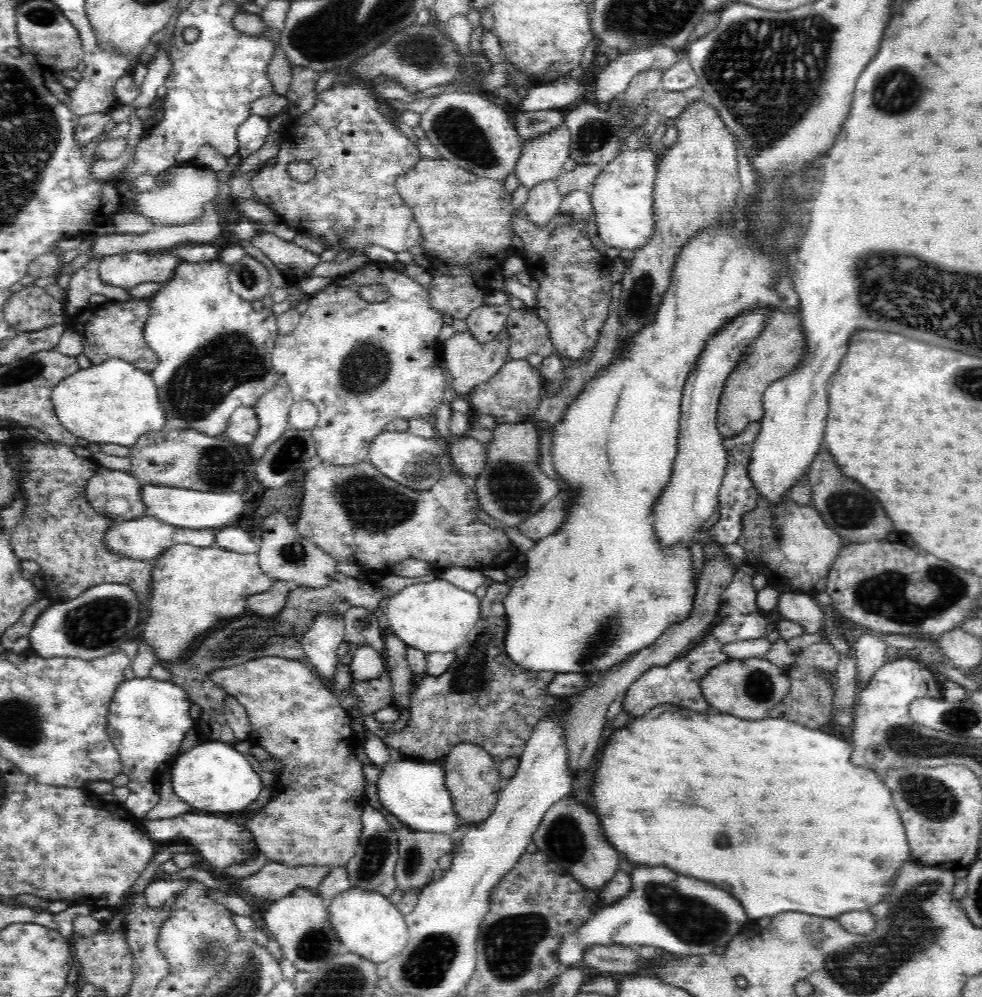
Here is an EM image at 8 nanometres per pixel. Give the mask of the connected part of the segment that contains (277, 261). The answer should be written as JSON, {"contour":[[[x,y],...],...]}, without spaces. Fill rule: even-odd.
{"contour":[[[260,232],[250,242],[264,252],[281,273],[291,276],[293,283],[306,277],[316,264],[320,264],[320,254],[298,247],[292,241],[283,240],[272,233]]]}

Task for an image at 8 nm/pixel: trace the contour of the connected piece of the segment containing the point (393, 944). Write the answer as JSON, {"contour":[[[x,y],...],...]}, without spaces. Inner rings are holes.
{"contour":[[[350,889],[327,903],[328,921],[336,938],[348,950],[375,963],[385,962],[404,951],[409,930],[399,906],[379,893]]]}

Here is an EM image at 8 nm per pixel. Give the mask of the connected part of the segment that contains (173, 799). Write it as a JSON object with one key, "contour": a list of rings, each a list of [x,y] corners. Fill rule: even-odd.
{"contour":[[[171,762],[167,767],[166,772],[162,774],[162,786],[160,786],[160,802],[148,811],[148,814],[144,816],[143,826],[149,827],[151,820],[157,820],[162,818],[173,818],[180,814],[183,814],[191,809],[190,805],[185,801],[179,799],[174,793],[171,782],[171,770],[173,768]]]}

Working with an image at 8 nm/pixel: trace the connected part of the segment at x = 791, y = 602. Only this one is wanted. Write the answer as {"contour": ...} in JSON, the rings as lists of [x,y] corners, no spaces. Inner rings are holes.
{"contour":[[[788,591],[781,593],[774,612],[780,613],[784,619],[797,622],[804,633],[822,633],[824,612],[814,599],[813,594]]]}

